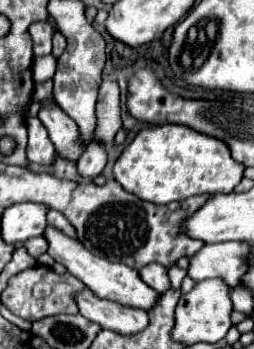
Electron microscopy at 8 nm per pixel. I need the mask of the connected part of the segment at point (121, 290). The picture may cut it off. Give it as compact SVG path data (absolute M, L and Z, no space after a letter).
M46 225L46 231L42 233L42 237L48 241L48 255L64 265L74 277L78 277L88 289L92 289L98 297L102 299L110 299L116 301L120 305L128 305L128 307L138 307L138 309L152 309L158 301L158 293L154 289L150 289L138 275L138 271L130 269L130 267L122 267L122 263L110 263L108 259L102 259L94 253L90 253L78 239L72 239L68 235L64 235L62 231L58 231L56 227Z

